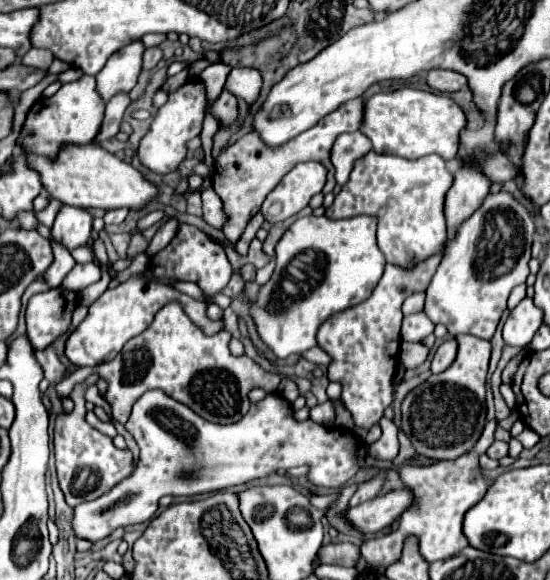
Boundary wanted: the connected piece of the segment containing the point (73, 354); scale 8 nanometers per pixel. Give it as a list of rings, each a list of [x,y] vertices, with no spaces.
[[[132,275],[128,281],[120,283],[114,289],[108,289],[100,299],[96,299],[90,305],[90,311],[86,315],[86,319],[70,333],[68,341],[66,341],[66,349],[64,355],[68,357],[68,361],[76,367],[92,367],[98,365],[102,361],[110,361],[114,359],[124,343],[136,335],[140,335],[150,321],[154,319],[154,315],[170,301],[178,301],[180,305],[184,305],[186,315],[206,333],[206,335],[216,335],[224,329],[224,321],[212,321],[206,315],[206,303],[186,297],[184,293],[176,291],[174,287],[166,285],[166,283],[158,283],[158,281],[146,281],[142,277]]]

